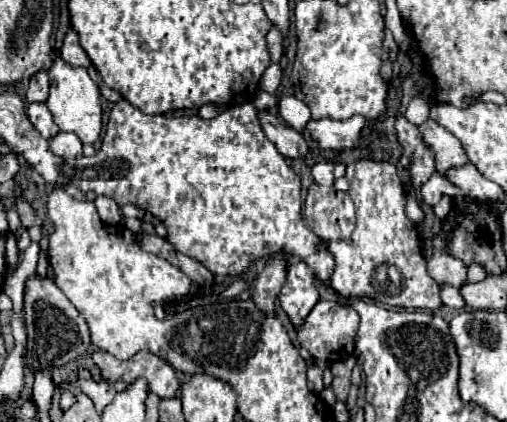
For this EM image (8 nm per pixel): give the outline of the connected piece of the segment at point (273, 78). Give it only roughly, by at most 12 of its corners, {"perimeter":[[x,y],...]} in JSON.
{"perimeter":[[270,64],[262,76],[260,88],[274,94],[280,76],[278,64]]}

